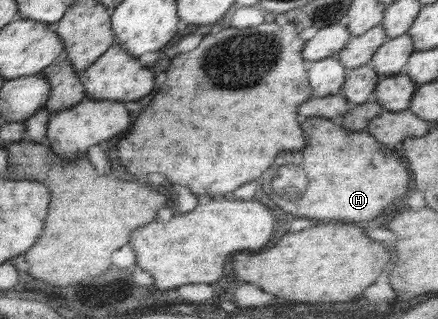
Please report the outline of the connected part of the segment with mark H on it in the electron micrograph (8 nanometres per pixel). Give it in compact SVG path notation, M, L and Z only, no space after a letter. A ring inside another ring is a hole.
M310 117L302 123L308 147L302 151L302 161L296 163L304 177L308 179L306 191L302 189L300 197L296 199L282 199L276 205L282 207L286 213L296 217L308 217L308 219L320 219L320 221L344 221L344 223L356 223L356 221L370 221L380 215L384 207L388 207L394 199L404 197L408 191L408 169L400 163L400 159L392 153L388 153L387 146L382 147L373 135L366 131L350 131L340 125L338 120L329 120L322 117Z

